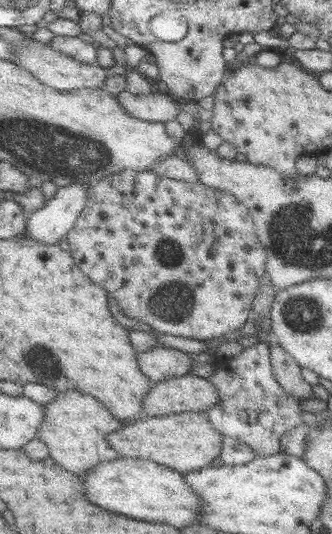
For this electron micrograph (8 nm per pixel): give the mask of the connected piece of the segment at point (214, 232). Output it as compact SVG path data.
M127 170L103 177L97 184L89 185L89 202L85 210L79 215L75 226L68 234L71 243L71 251L79 268L95 284L105 287L105 290L116 300L122 312L127 317L133 317L138 321L151 326L155 331L168 336L182 336L197 340L211 340L219 336L229 337L234 331L247 324L254 310L254 300L257 298L260 282L266 274L268 254L266 246L258 235L258 227L250 210L229 191L207 186L203 183L190 183L174 178L161 177L154 171Z

